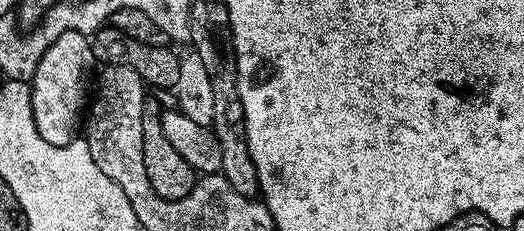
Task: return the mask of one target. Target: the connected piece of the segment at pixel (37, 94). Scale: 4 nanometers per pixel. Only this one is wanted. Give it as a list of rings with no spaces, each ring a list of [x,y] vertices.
[[[80,31],[62,33],[62,37],[53,41],[50,49],[46,49],[46,53],[38,61],[38,69],[30,80],[32,116],[38,133],[50,145],[67,147],[68,144],[77,142],[76,130],[79,127],[81,130],[82,116],[90,99],[88,74],[92,71],[92,63],[94,64],[92,39]]]

